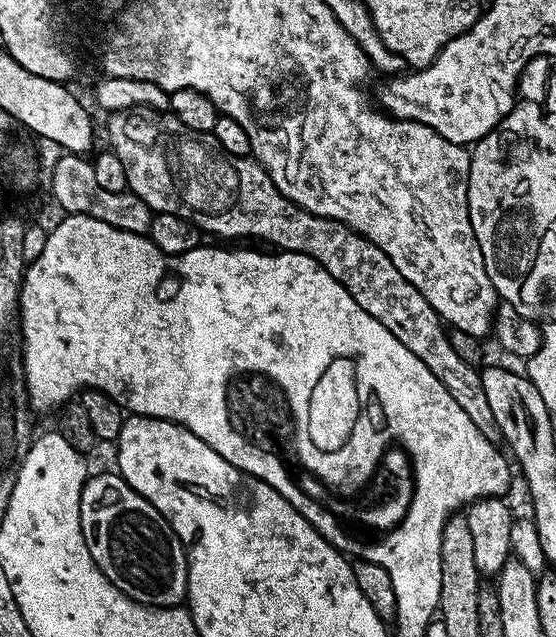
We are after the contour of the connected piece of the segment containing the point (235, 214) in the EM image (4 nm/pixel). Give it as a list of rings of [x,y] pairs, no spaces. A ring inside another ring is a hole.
[[[113,112],[109,118],[109,142],[112,153],[123,160],[123,168],[127,168],[129,177],[129,189],[138,194],[140,198],[157,214],[174,214],[183,220],[193,222],[206,235],[218,234],[221,238],[262,238],[270,242],[270,247],[281,252],[291,254],[306,254],[311,256],[383,328],[390,330],[398,340],[407,347],[440,382],[455,396],[455,404],[471,416],[471,424],[483,432],[483,436],[490,440],[501,438],[499,428],[495,424],[495,416],[491,416],[491,408],[487,404],[487,396],[483,393],[481,376],[476,366],[469,366],[459,356],[455,356],[455,348],[451,348],[446,327],[441,317],[423,300],[421,293],[417,291],[391,264],[391,260],[379,247],[371,244],[362,234],[356,234],[343,222],[336,222],[330,218],[320,218],[303,208],[299,208],[291,200],[287,200],[275,188],[271,176],[258,164],[257,159],[252,156],[234,156],[218,144],[217,138],[212,132],[204,134],[198,130],[187,128],[183,120],[179,120],[172,112]]]

